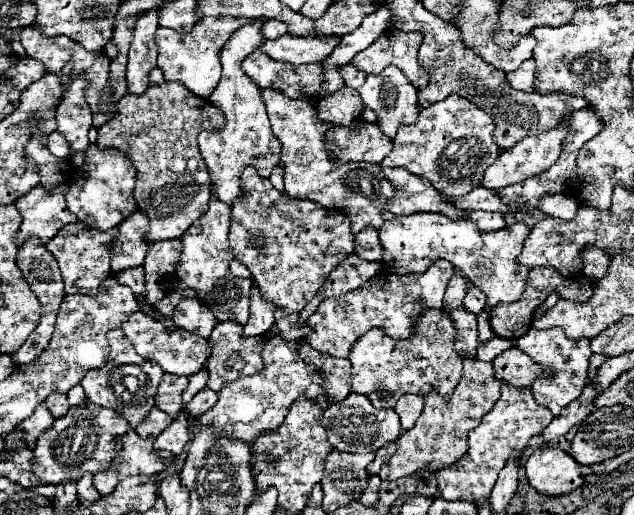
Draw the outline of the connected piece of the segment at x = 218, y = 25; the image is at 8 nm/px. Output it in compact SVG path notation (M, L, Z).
M215 16L215 18L203 18L201 22L197 22L191 34L179 34L169 28L157 28L157 34L155 34L155 40L159 46L157 66L163 72L165 80L181 82L197 96L209 98L221 76L221 62L219 62L221 48L225 46L225 42L231 38L235 30L239 30L243 24L249 24L249 22L253 20L235 18L235 16Z

